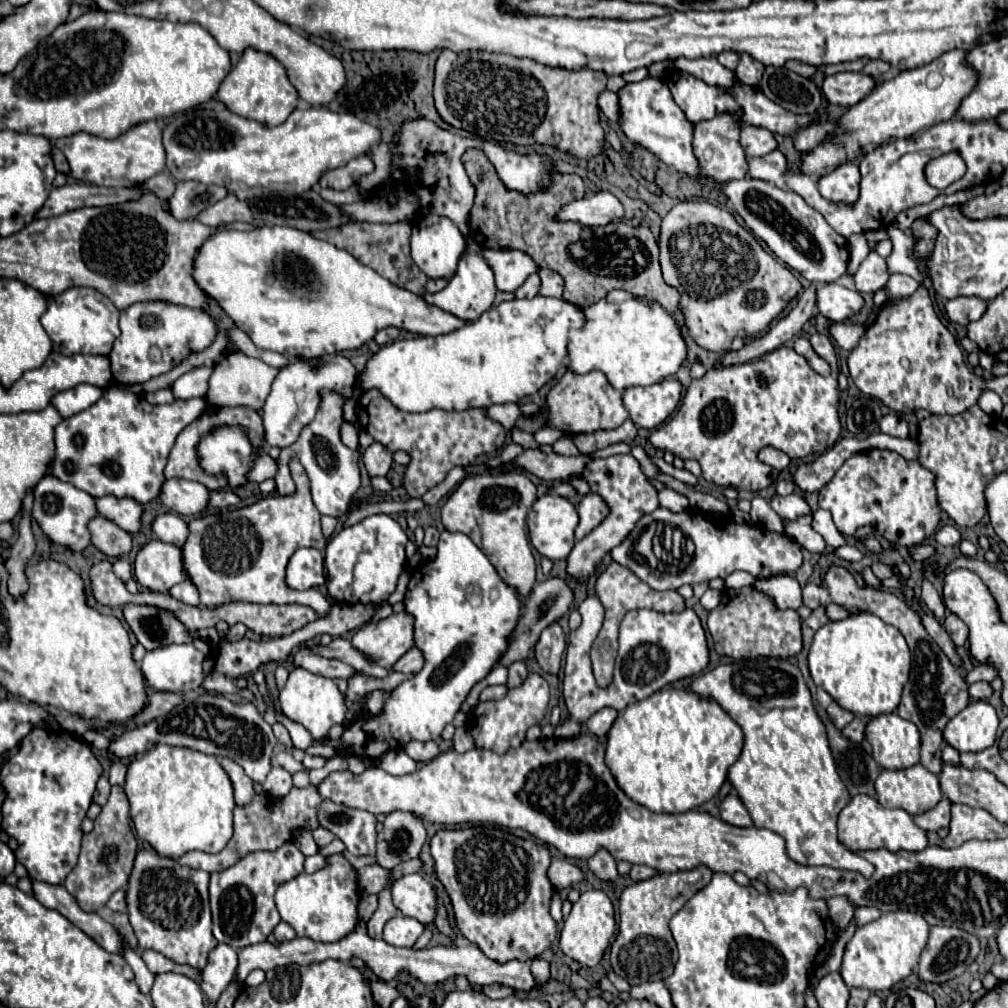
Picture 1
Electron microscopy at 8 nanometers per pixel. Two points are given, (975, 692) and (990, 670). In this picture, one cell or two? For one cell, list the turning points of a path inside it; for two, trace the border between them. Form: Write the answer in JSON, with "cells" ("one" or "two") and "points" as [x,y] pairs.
{"cells":"two","points":[[969,684],[977,683],[978,681],[987,681],[988,683],[991,683]]}

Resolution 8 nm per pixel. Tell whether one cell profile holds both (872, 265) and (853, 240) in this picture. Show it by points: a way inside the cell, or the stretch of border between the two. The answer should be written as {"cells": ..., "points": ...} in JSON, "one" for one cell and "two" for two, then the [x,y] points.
{"cells":"two","points":[[851,278],[857,271],[860,263],[871,252]]}

